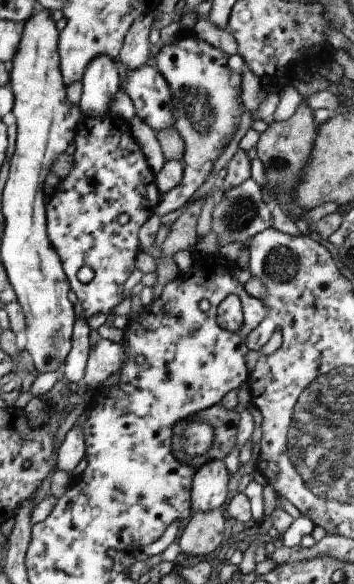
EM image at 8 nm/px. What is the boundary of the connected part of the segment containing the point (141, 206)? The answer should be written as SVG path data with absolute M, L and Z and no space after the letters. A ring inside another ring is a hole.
M108 111L102 116L83 116L78 123L76 139L72 152L76 159L75 171L66 179L60 180L56 191L50 195L47 201L48 210L48 235L52 245L59 251L63 259L63 266L71 290L75 292L77 301L74 304L76 321L78 319L90 319L97 313L110 314L110 311L118 307L124 299L124 285L130 279L137 267L140 241L138 233L142 225L152 217L161 198L157 174L148 165L142 145L134 139L132 129L127 121L116 117ZM127 213L130 217L125 225L118 223L118 217ZM82 267L90 267L94 272L94 278L88 283L82 283L78 279L78 271Z

